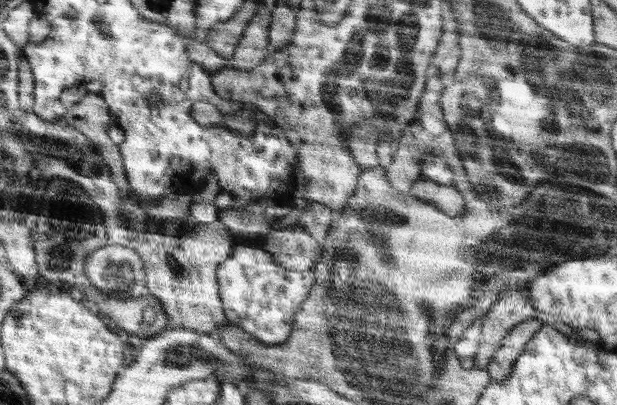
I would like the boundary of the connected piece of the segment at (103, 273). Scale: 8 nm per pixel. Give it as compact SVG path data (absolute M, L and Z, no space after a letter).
M114 244L114 246L104 246L102 250L96 250L85 262L85 270L88 272L88 279L94 284L94 287L112 299L120 301L148 296L141 255L128 246Z

